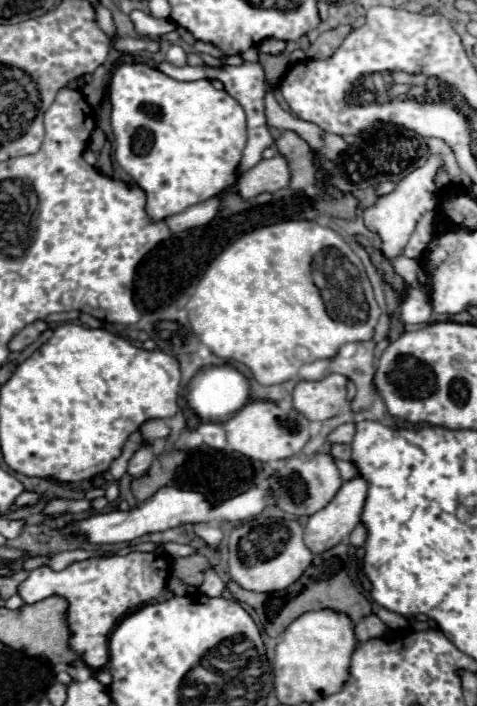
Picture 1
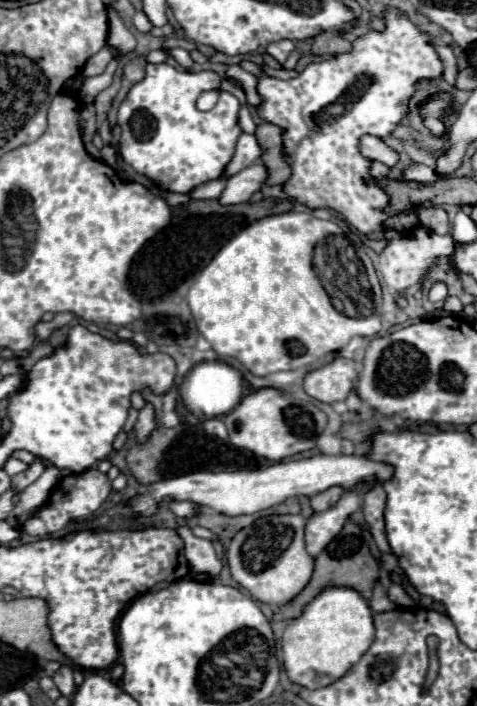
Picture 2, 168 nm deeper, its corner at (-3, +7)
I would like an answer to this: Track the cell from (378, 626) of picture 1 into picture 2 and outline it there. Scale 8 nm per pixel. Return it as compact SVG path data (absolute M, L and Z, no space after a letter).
M377 584L377 586L375 586L373 596L371 596L371 600L369 600L369 606L371 606L373 614L389 612L389 610L393 610L393 608L395 608L395 604L387 598L387 592L383 590L383 586L381 586L381 584Z

